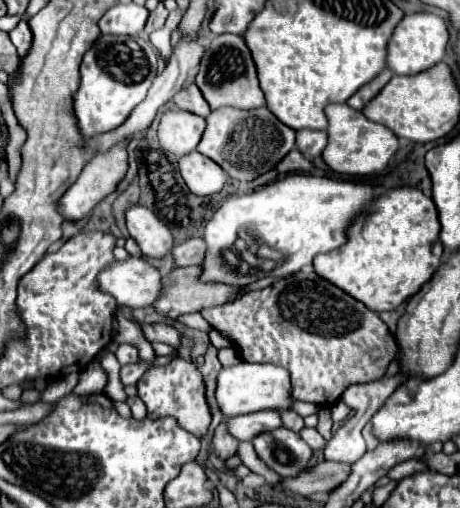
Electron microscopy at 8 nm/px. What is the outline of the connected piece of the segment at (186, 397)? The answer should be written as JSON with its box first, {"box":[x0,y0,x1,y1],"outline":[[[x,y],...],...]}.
{"box":[137,355,211,439],"outline":[[[175,355],[167,365],[157,365],[149,369],[137,381],[137,395],[145,403],[149,419],[175,417],[179,427],[193,433],[195,437],[201,439],[207,435],[207,429],[211,425],[211,411],[205,397],[205,381],[195,363],[185,361],[179,355]]]}

